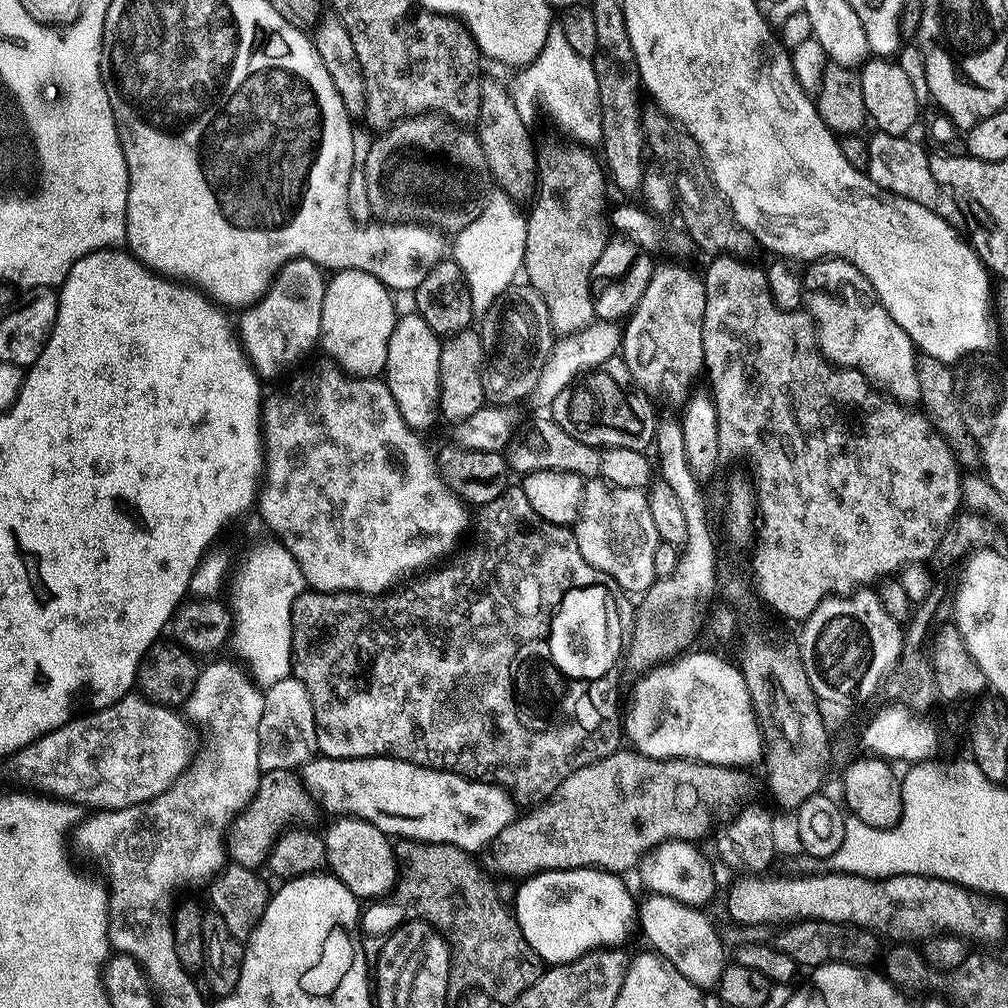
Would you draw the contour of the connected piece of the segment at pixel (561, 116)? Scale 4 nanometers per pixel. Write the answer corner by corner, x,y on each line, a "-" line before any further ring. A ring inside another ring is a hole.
559,26
549,30
542,54
538,54
532,64
525,64
515,76
516,81
511,81
510,91
514,106
518,106
518,114
522,114
524,120
531,121
536,107
540,107
566,135
576,139
573,141
592,146
592,143
600,140
602,118
596,71
592,69
589,57
574,54
570,42
566,42
566,34
562,34

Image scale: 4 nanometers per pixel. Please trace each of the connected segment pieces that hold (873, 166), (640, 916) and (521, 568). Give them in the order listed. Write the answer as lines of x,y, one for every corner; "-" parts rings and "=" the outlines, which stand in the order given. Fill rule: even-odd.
873,131
867,137
869,164
866,169
868,176
880,188
892,192
896,196
908,198
910,202
918,202
926,206
926,210
934,210
934,214
943,220
956,222
961,219
958,206
950,193
944,191
934,174
930,174
929,153
924,152
920,144
915,144
908,136
891,136
885,132
=
649,893
644,900
640,900
637,907
636,920
640,924
645,938
650,942
649,947
673,963
678,972
694,982
701,990
708,990
719,981
721,972
724,969
727,957
724,952
724,944
709,918
703,913
704,910
686,903
680,903
677,899
666,895
=
512,486
504,492
494,502
483,505
479,509
480,524
484,527
484,536
488,539
488,552
490,554
481,555
476,561
468,560
464,568
444,568
441,572
429,571
425,580
420,580
417,584
412,584
409,588
401,587
399,590
389,591
387,594
379,596
361,596
359,592
314,592
305,590
296,599
296,605
292,611
292,675
297,680
301,680
310,694
310,702
314,706
316,715
316,746
321,756
338,758
362,758
363,756
393,756
395,760
409,760
412,764
421,764
427,768
440,768
444,772
457,772
460,776
466,776
470,780
483,780
485,782
495,782
501,788
507,790
517,805
535,806
543,804
554,790
564,781
574,770
582,766
590,766
602,758
606,758
612,752
617,751
622,744
621,734
613,736
567,736
565,740
556,734
556,740
532,740
532,736
520,736
524,728
532,728
530,720
546,720
550,726
556,724
556,728
562,728
560,722
564,722
564,706
566,702
562,700
566,696
566,679
560,684
560,692
532,692
532,682
507,682
504,678
500,682
484,682
484,678
464,678
458,676
456,672
456,652
466,650
470,658
496,658
498,646
503,644
516,644
520,638
532,636
532,632
544,632
550,630
552,636
556,636
556,620
548,616
548,612
556,612
572,592
580,592
580,588
602,584
605,586
612,584
610,574
602,574
590,564
584,564
582,550
578,547
578,540
575,531
571,527
554,522
546,522
538,514
534,514
534,506
526,502
526,494
523,487
-
564,749
568,751
568,760
524,760
524,752
536,752
536,756
548,756
548,752
560,752
564,756

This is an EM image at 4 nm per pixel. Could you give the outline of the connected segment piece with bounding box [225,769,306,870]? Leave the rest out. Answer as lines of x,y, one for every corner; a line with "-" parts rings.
270,770
261,773
259,786
253,798
237,816
234,817
225,835
225,853
235,864
253,870
259,869
267,861
271,848
282,829
289,825
296,812
296,800
305,799
303,781
295,771

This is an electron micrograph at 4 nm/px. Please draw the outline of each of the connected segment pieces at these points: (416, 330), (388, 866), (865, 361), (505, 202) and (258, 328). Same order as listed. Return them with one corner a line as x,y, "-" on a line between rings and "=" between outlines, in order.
401,315
397,319
394,334
390,336
390,346
386,350
386,366
382,376
386,381
390,394
394,394
394,402
398,406
398,414
412,428
425,430
432,428
436,420
441,419
440,415
440,346
442,340
434,330
430,328
420,315
=
341,816
322,832
327,867
358,898
380,898
393,891
397,879
394,844
378,826
360,820
357,816
=
821,258
809,263
804,268
803,307
816,321
820,348
833,364
856,368
877,385
888,384
887,391
901,402
919,401
918,349
906,330
890,318
874,286
870,286
853,264
835,258
=
503,190
489,191
482,214
455,233
456,245
453,248
451,245
450,252
468,286
473,317
480,318
492,307
495,309
501,297
517,283
516,275
521,275
526,254
527,219
524,212
516,209
516,204
517,201
=
308,259
288,260
277,271
263,296
241,311
238,335
253,368
263,379
280,375
317,345
327,288
327,279
322,272
318,264

